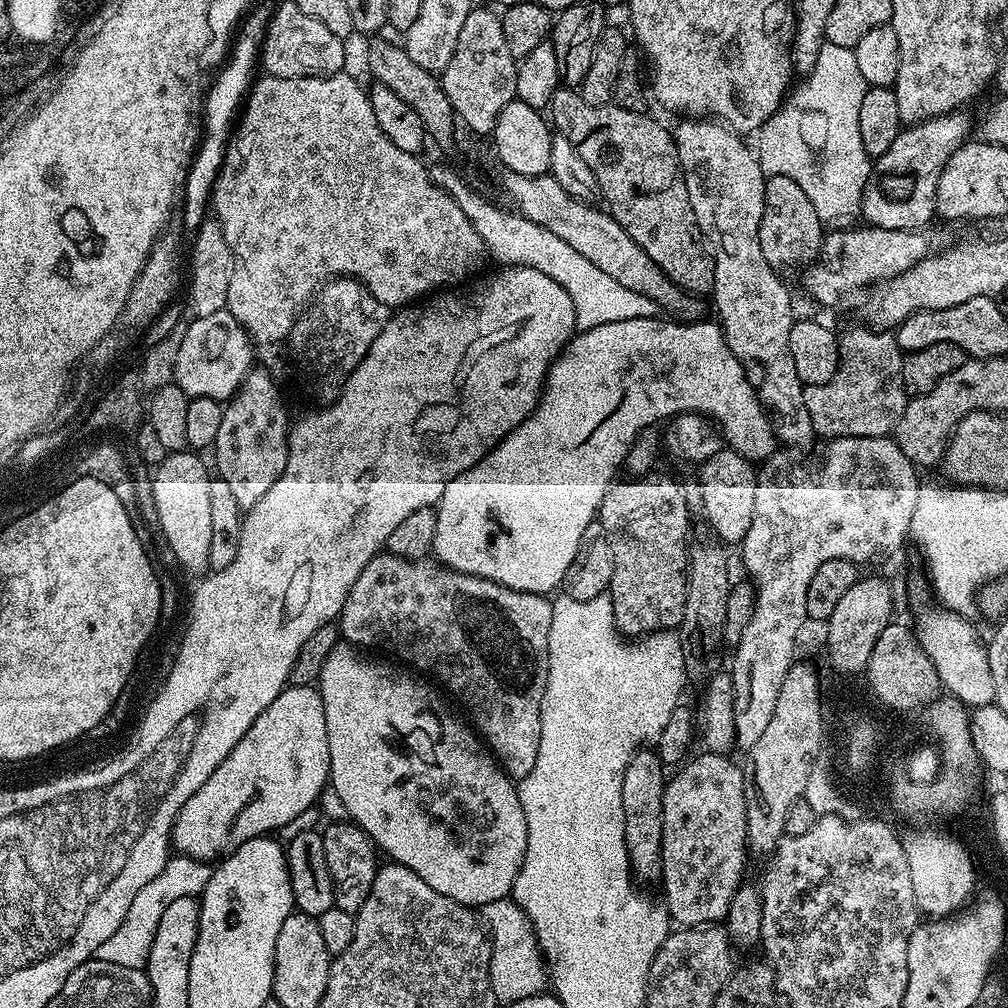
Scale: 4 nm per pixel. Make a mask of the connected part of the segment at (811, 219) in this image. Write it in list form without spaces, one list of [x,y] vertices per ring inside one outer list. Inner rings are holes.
[[[769,176],[764,181],[764,209],[760,219],[760,245],[762,258],[772,268],[785,270],[795,264],[808,266],[819,257],[820,245],[824,243],[825,225],[820,223],[818,213],[810,198],[802,191],[802,186],[794,178]]]

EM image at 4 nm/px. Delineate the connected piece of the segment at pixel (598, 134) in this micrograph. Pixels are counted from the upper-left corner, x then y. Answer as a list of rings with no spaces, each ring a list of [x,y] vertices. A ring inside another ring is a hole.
[[[561,86],[557,88],[554,98],[550,105],[550,124],[559,135],[566,138],[566,142],[570,142],[570,146],[574,146],[574,150],[578,150],[578,154],[582,158],[582,162],[586,162],[586,166],[590,166],[590,170],[594,170],[594,178],[598,178],[598,186],[603,203],[606,205],[606,211],[609,216],[613,216],[618,222],[618,226],[622,226],[622,230],[626,230],[626,234],[630,234],[630,238],[634,238],[634,242],[638,242],[638,246],[642,246],[642,250],[646,250],[646,254],[652,259],[661,270],[669,276],[678,287],[689,294],[701,294],[700,292],[711,293],[715,289],[714,270],[716,269],[715,259],[710,251],[709,245],[706,243],[702,230],[698,226],[698,218],[694,218],[694,210],[690,206],[690,194],[686,190],[686,182],[684,175],[680,169],[680,159],[678,158],[678,150],[676,149],[676,141],[673,133],[668,132],[656,120],[651,120],[651,115],[642,112],[631,112],[625,108],[617,108],[615,103],[611,104],[591,104],[580,97],[579,91],[572,86]]]

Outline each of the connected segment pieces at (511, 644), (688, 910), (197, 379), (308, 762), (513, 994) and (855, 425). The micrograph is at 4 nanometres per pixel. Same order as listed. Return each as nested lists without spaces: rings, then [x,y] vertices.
[[[384,550],[369,562],[366,570],[362,570],[362,574],[358,574],[358,582],[354,582],[354,586],[340,611],[338,632],[347,643],[359,646],[364,650],[372,650],[368,648],[396,648],[397,654],[406,663],[413,664],[413,666],[408,666],[413,669],[421,668],[422,671],[437,676],[464,703],[465,710],[472,715],[473,721],[471,720],[471,723],[474,725],[475,731],[479,733],[483,743],[496,757],[500,767],[512,777],[513,781],[519,782],[526,778],[526,774],[530,774],[530,770],[534,770],[534,758],[538,758],[538,746],[542,734],[540,707],[542,706],[542,694],[546,690],[546,678],[548,677],[548,639],[550,638],[551,621],[552,600],[547,595],[539,592],[519,592],[513,588],[502,586],[493,580],[478,578],[465,572],[456,572],[453,568],[448,568],[445,564],[441,564],[432,558],[407,560],[406,558],[398,558],[391,552]]]
[[[709,751],[703,755],[693,755],[679,769],[681,772],[665,783],[662,798],[662,900],[669,917],[675,923],[677,920],[680,926],[703,926],[723,921],[727,917],[732,896],[745,879],[744,863],[750,860],[746,847],[748,802],[744,792],[745,769],[743,772],[734,761],[728,760],[732,758],[727,755]]]
[[[227,310],[209,316],[196,316],[193,321],[193,324],[189,323],[184,330],[182,348],[178,350],[174,383],[185,397],[205,396],[221,402],[228,402],[236,395],[240,384],[254,367],[254,361],[252,361],[254,341],[248,335],[248,331],[234,318],[234,314],[230,314]]]
[[[288,686],[258,714],[258,718],[242,734],[238,746],[202,782],[202,786],[182,806],[172,827],[171,847],[181,856],[195,860],[216,862],[233,852],[242,842],[255,836],[275,833],[275,828],[284,828],[296,820],[326,788],[330,777],[330,750],[326,738],[326,714],[319,691],[312,686]]]
[[[505,898],[483,905],[482,920],[490,929],[490,978],[497,1001],[511,1006],[516,1000],[541,995],[546,988],[546,965],[528,915],[516,905],[515,900]]]
[[[863,327],[841,335],[840,362],[834,378],[824,384],[805,385],[803,401],[817,437],[888,436],[905,412],[908,395],[902,382],[904,353],[891,331]]]

